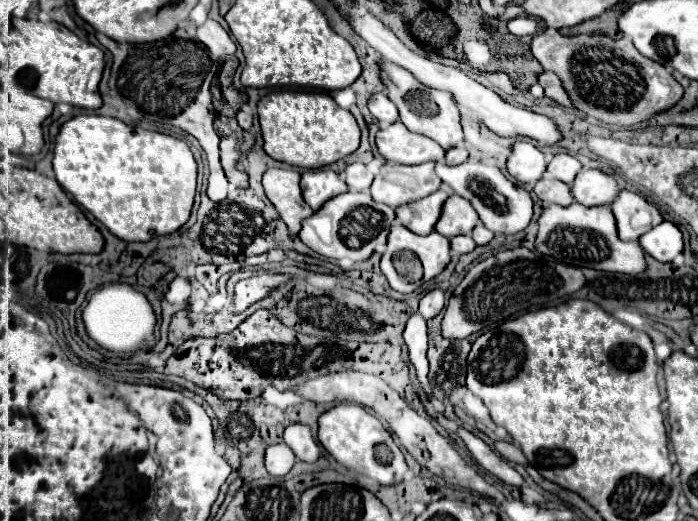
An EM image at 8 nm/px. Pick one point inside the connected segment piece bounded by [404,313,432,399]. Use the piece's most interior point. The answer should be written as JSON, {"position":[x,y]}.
{"position":[415,335]}

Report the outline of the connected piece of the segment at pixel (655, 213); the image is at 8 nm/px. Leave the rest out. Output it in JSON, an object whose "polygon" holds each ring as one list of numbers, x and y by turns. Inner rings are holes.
{"polygon":[[622,189,618,199,610,205,616,223,618,223,618,237,624,241,638,241,644,233,664,221,658,207,646,201,642,195]]}

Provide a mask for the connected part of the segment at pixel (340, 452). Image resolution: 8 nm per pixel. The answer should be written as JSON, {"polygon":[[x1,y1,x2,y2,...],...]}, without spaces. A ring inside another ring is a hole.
{"polygon":[[342,403,326,411,320,421,318,421,318,439,322,447,344,467,358,471,380,485,392,485,402,481,404,473,408,471,408,465,404,461,402,451,394,443,392,435,384,429,384,425,370,415,364,407,354,405,354,403]]}

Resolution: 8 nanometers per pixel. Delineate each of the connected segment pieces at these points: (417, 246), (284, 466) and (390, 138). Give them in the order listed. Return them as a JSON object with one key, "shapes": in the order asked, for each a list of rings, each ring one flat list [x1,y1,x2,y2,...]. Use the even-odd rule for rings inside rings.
{"shapes":[[[392,225,388,235,388,253,384,259,390,259,394,253,402,255,404,259,406,255,414,255,422,261,426,271,422,281,430,281,444,269,444,265,450,263,450,241,436,231,428,235,416,235,404,225]],[[276,443,266,449,266,469,270,475,286,475,294,463,296,455,286,443]],[[402,121,388,125,376,133,376,145,386,161,392,163,426,163,426,161,444,161,444,149,418,133,412,133,404,127]]]}

